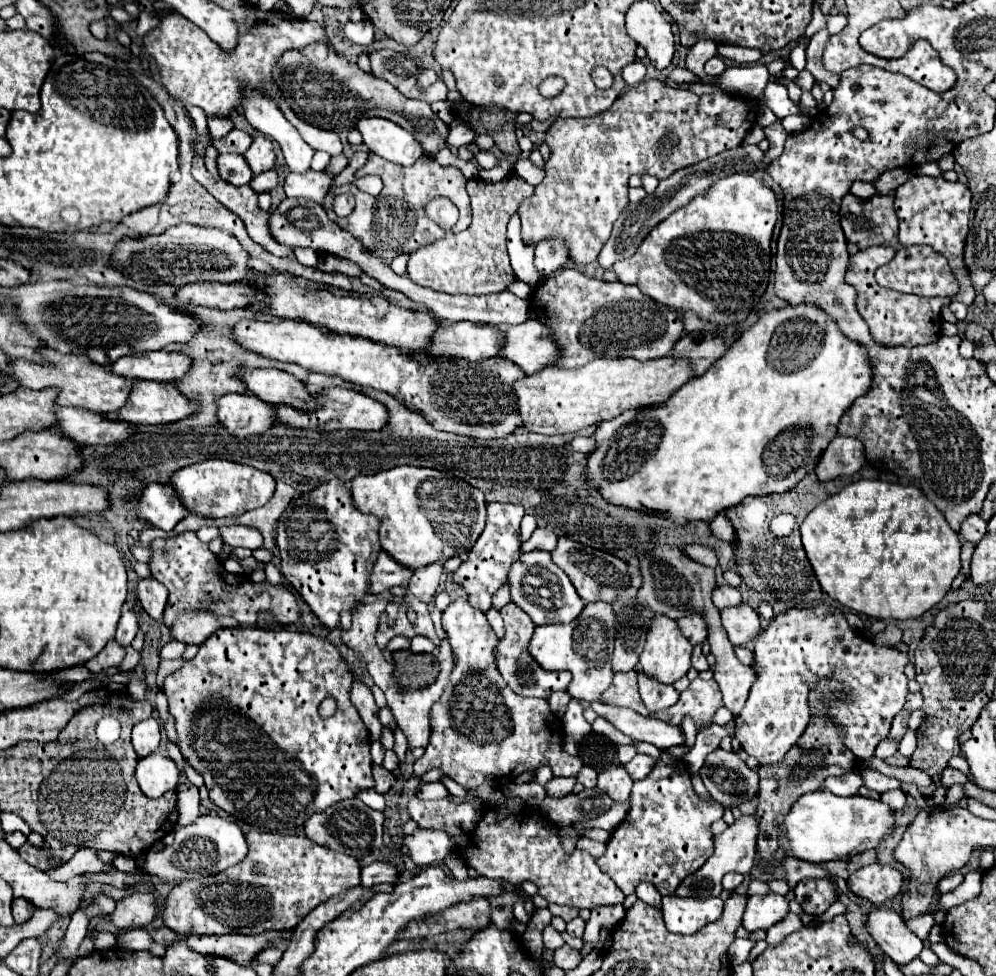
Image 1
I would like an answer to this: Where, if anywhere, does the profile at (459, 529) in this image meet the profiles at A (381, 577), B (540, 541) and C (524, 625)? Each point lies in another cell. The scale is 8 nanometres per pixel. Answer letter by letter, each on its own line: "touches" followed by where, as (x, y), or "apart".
A: touches (395, 560)
B: apart
C: apart

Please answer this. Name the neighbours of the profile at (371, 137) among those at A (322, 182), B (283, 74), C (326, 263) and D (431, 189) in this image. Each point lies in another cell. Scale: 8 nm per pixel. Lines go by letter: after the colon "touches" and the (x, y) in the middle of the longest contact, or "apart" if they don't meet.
A: apart
B: touches (397, 124)
C: apart
D: touches (394, 162)

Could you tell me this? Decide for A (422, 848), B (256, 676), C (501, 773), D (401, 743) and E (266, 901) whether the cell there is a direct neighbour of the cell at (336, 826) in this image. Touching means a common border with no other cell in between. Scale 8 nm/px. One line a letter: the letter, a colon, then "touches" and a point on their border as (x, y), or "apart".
A: apart
B: touches (327, 808)
C: apart
D: apart
E: touches (327, 847)

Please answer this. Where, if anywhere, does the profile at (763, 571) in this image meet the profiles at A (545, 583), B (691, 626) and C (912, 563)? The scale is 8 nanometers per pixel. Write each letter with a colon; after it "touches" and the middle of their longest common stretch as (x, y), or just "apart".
A: apart
B: apart
C: touches (808, 560)

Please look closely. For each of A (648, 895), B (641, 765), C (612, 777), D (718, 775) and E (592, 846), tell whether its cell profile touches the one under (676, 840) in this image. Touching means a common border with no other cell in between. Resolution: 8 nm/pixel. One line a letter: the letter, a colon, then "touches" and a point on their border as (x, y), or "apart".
A: touches (651, 884)
B: touches (648, 774)
C: touches (630, 790)
D: touches (719, 803)
E: touches (604, 852)

